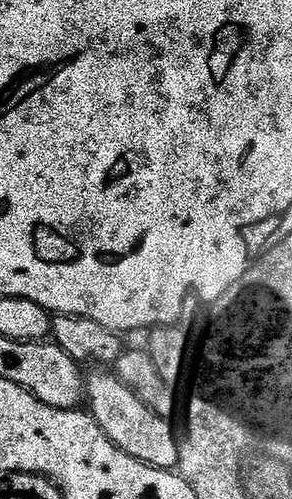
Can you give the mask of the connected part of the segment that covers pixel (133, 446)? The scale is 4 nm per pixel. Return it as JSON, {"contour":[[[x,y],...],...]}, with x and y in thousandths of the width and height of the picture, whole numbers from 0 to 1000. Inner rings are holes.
{"contour":[[[349,745],[363,747],[329,747],[318,756],[312,749],[295,764],[295,812],[315,838],[336,848],[336,856],[349,856],[356,870],[408,900],[432,904],[432,912],[545,940],[599,942],[616,928],[616,888],[606,870],[599,866],[589,870],[586,850],[592,846],[545,836],[527,824],[514,824],[514,816],[500,816],[500,808],[486,808],[486,800],[473,800],[473,792],[459,792],[459,784],[445,784],[445,776],[432,776],[432,768],[418,768],[394,745]]]}

